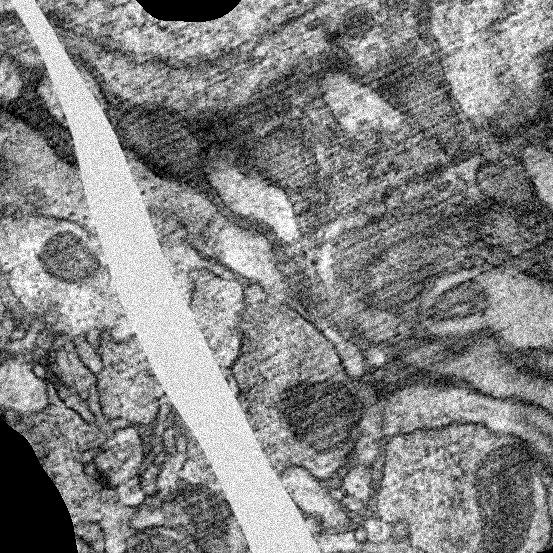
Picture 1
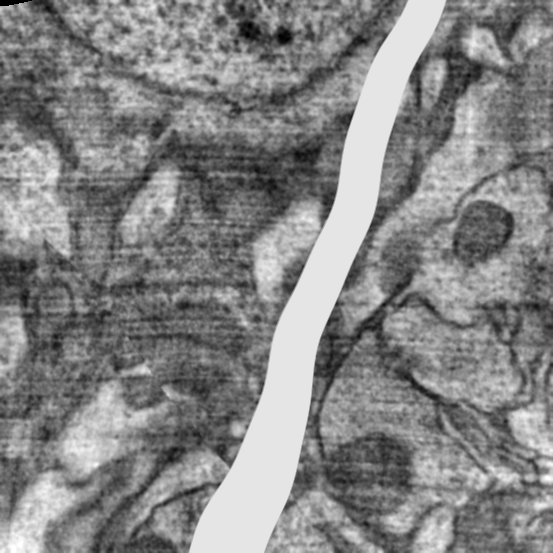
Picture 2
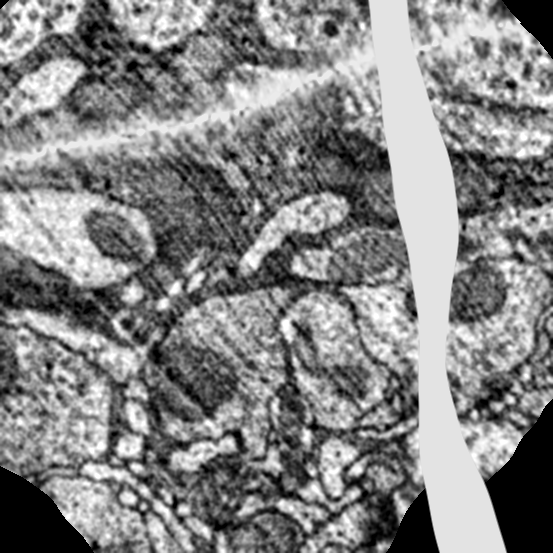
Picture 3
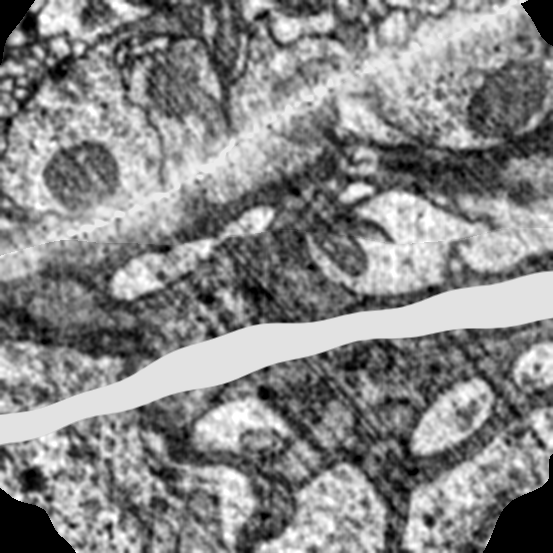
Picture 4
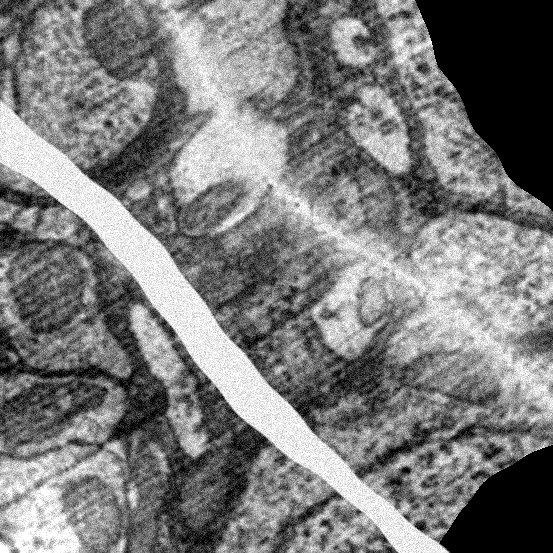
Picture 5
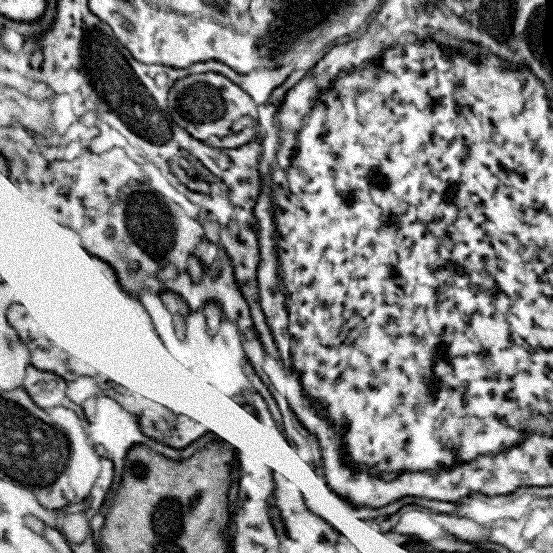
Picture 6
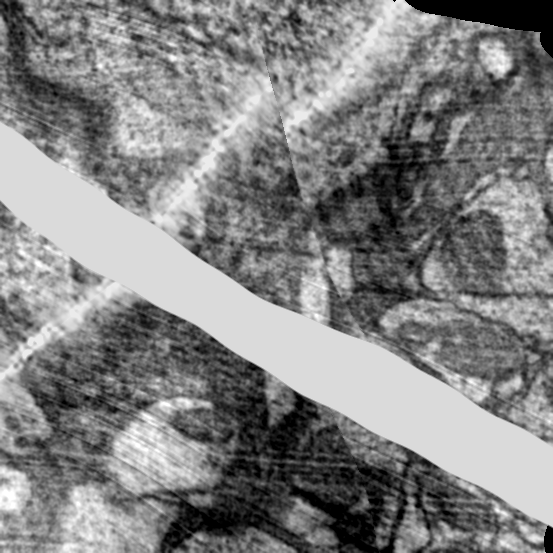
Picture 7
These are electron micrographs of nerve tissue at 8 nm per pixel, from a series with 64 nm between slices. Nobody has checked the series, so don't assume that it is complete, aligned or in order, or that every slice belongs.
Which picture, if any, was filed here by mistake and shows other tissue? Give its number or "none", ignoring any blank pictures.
6

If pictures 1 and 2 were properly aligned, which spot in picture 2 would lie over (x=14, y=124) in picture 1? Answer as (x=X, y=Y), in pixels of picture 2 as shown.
(x=476, y=81)

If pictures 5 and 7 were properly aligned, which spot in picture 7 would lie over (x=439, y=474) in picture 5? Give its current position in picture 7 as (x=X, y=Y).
(x=212, y=1)

